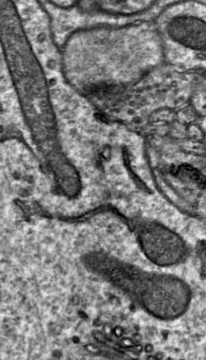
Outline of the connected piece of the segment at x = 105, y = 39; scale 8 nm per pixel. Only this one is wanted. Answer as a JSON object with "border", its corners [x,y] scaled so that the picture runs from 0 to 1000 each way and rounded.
{"border":[[[748,58],[379,83],[335,100],[296,139],[311,211],[388,258],[432,258],[476,242],[646,233],[801,172],[791,114]]]}

